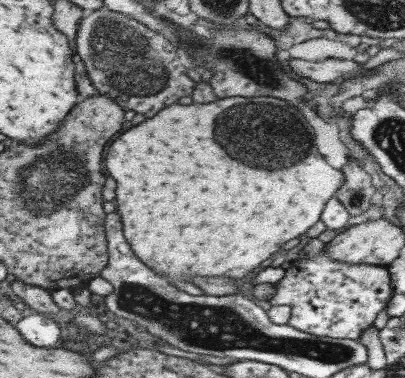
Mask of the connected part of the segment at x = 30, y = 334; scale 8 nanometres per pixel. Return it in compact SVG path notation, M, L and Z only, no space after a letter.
M37 312L23 317L16 324L16 327L26 337L27 341L41 348L55 346L63 334L59 323L49 318L49 315Z

